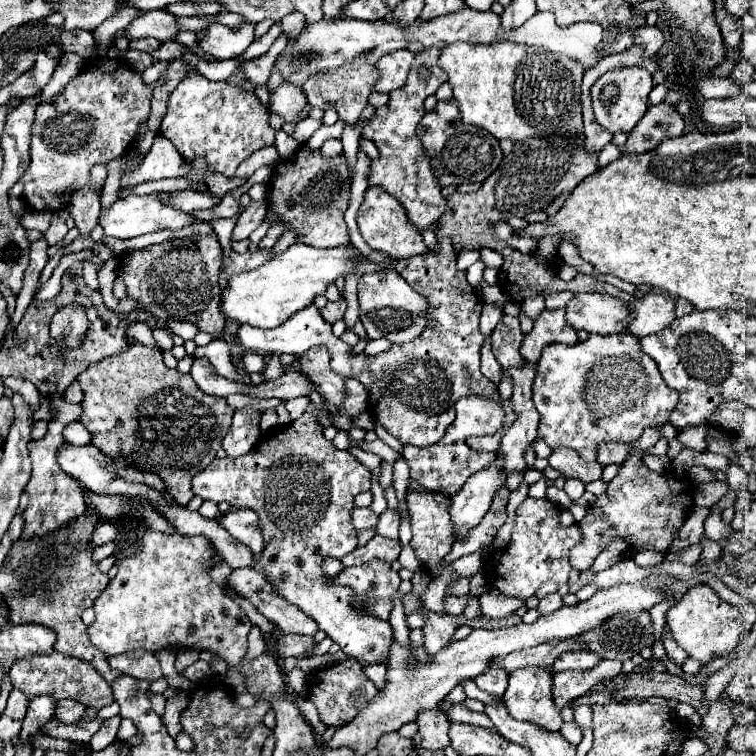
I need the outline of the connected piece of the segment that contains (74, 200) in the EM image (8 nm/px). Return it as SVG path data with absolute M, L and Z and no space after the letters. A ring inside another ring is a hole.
M95 165L91 169L93 185L85 185L71 197L69 213L75 219L75 227L79 229L79 235L91 235L93 227L97 225L101 203L99 203L99 189L103 187L107 177L107 165Z

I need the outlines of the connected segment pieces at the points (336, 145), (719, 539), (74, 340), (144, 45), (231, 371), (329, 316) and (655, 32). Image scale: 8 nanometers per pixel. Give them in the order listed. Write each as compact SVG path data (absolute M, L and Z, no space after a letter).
M327 139L321 147L321 157L339 157L341 155L341 141L339 139Z
M721 509L713 511L713 513L705 519L705 535L707 535L709 539L713 539L715 543L723 545L723 543L727 541L729 531L731 531L731 525L729 525L729 523L723 523L723 519L721 519Z
M69 303L69 307L59 309L53 319L51 319L51 337L61 339L67 335L67 345L69 347L81 347L85 341L85 331L87 331L87 313L83 305Z
M145 37L145 39L131 39L129 41L129 49L139 49L139 51L153 51L159 45L157 39Z
M213 339L209 345L197 347L195 349L195 357L205 357L217 369L217 373L221 377L225 377L229 381L245 383L245 377L239 373L239 369L231 361L231 353L229 353L229 343L227 341Z
M341 297L339 301L331 301L331 303L327 303L327 307L321 309L321 315L325 317L327 323L335 323L335 321L343 319L345 311L347 311L347 301Z
M641 27L635 33L635 43L645 47L647 57L653 57L663 45L663 33L657 27Z

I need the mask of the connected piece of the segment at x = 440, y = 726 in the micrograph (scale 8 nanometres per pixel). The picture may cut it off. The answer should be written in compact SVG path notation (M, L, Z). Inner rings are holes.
M433 709L433 711L421 711L415 719L415 723L419 725L419 735L421 735L421 743L419 747L425 751L439 751L449 747L449 721L445 717L445 713Z

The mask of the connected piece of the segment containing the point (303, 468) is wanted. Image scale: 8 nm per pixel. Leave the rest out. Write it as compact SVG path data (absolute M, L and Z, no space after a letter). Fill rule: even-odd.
M311 403L309 409L297 421L285 427L279 425L275 427L275 431L267 431L259 439L259 447L253 447L247 455L237 459L229 457L213 459L209 467L199 471L191 479L191 489L203 501L219 499L215 503L227 501L233 507L253 509L261 519L263 537L269 539L269 545L261 553L259 563L277 581L279 595L289 603L297 605L309 617L313 617L319 629L325 631L327 637L333 639L333 643L341 645L347 657L359 663L387 663L389 649L393 645L391 625L377 617L361 615L357 609L353 609L353 605L349 603L353 591L349 587L327 587L323 581L325 573L321 571L321 561L325 557L345 557L357 547L357 537L351 525L349 511L353 509L353 497L371 487L369 483L371 473L349 451L333 447L333 443L323 437L323 427L317 421L319 415L325 415L325 409L319 409Z

